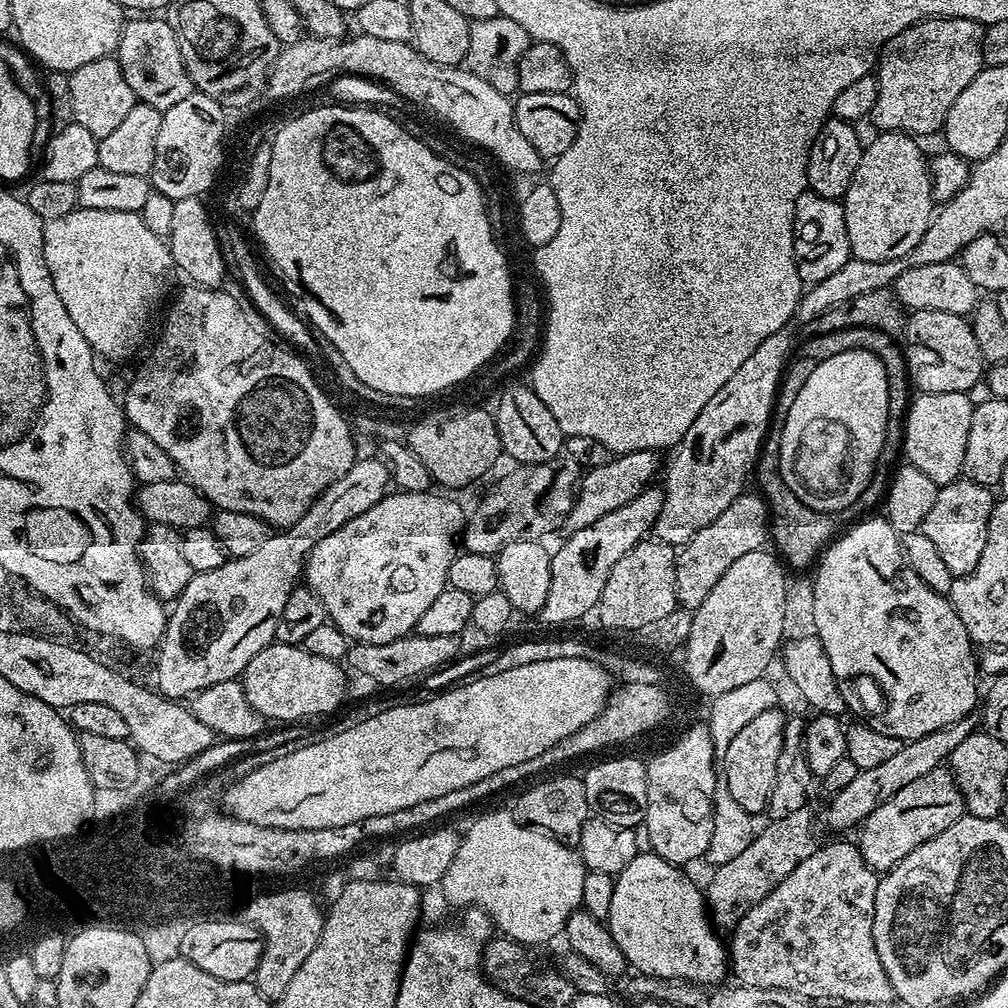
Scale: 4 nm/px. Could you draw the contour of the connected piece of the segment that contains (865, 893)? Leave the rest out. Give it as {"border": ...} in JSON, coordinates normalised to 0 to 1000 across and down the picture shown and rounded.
{"border":[[[829,833],[826,837],[814,836],[810,845],[793,855],[786,866],[781,867],[776,875],[768,879],[766,885],[758,891],[742,906],[735,911],[725,926],[724,933],[724,964],[731,968],[733,975],[740,980],[767,980],[777,984],[785,984],[786,987],[801,990],[803,993],[819,992],[819,994],[833,993],[838,991],[842,994],[865,994],[869,998],[886,995],[887,987],[883,978],[883,970],[879,970],[879,962],[875,962],[875,950],[871,950],[871,942],[867,938],[867,891],[871,869],[860,857],[848,836],[840,837],[837,833]]]}

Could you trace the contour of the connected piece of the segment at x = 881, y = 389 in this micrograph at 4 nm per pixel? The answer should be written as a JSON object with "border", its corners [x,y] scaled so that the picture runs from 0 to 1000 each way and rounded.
{"border":[[[839,347],[839,351],[827,351],[817,357],[811,357],[808,367],[804,367],[804,375],[792,387],[788,394],[788,400],[784,402],[784,411],[780,411],[780,419],[774,428],[774,469],[780,478],[780,482],[792,494],[792,498],[800,498],[813,508],[836,508],[844,505],[847,497],[859,486],[859,482],[865,479],[865,471],[869,469],[871,450],[875,448],[875,438],[879,435],[879,415],[881,414],[881,376],[879,375],[879,363],[863,347]]]}

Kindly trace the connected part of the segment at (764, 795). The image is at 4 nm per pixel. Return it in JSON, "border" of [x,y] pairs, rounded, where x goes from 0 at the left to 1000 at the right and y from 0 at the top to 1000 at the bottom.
{"border":[[[773,701],[757,704],[750,712],[741,716],[716,745],[716,778],[723,782],[725,791],[745,808],[757,807],[770,779],[772,752],[776,748],[776,732],[780,710]]]}

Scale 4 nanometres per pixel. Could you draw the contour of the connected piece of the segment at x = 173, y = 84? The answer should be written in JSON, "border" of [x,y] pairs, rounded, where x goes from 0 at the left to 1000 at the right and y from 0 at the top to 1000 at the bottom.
{"border":[[[155,18],[128,19],[119,35],[119,45],[114,50],[114,57],[121,65],[121,73],[125,73],[125,82],[133,89],[136,100],[148,103],[157,108],[168,107],[181,101],[192,90],[190,78],[181,58],[181,50],[177,50],[177,38],[166,19]]]}

